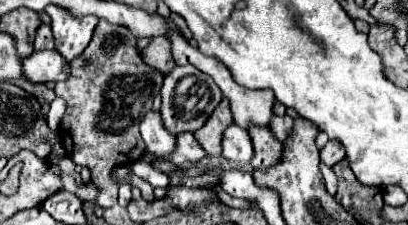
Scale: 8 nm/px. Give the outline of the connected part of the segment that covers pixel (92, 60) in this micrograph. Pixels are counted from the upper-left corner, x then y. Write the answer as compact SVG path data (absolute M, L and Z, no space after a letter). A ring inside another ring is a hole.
M99 22L87 50L69 64L71 76L57 82L53 88L57 96L67 100L67 110L59 128L65 154L75 164L89 166L91 178L99 186L97 202L103 208L115 206L115 194L105 194L107 186L111 190L111 170L117 166L129 166L127 162L135 162L145 154L139 124L141 118L151 110L153 98L159 94L163 82L163 74L149 70L149 66L141 62L135 42L137 38L133 38L129 30Z

